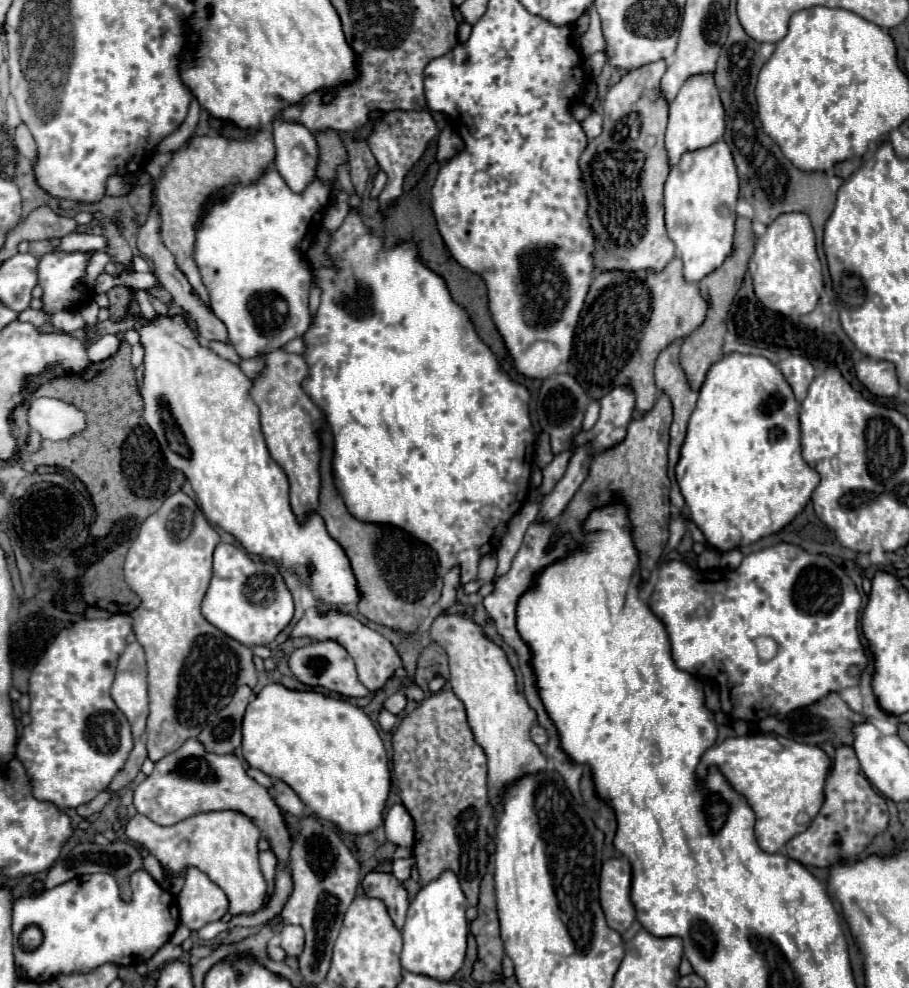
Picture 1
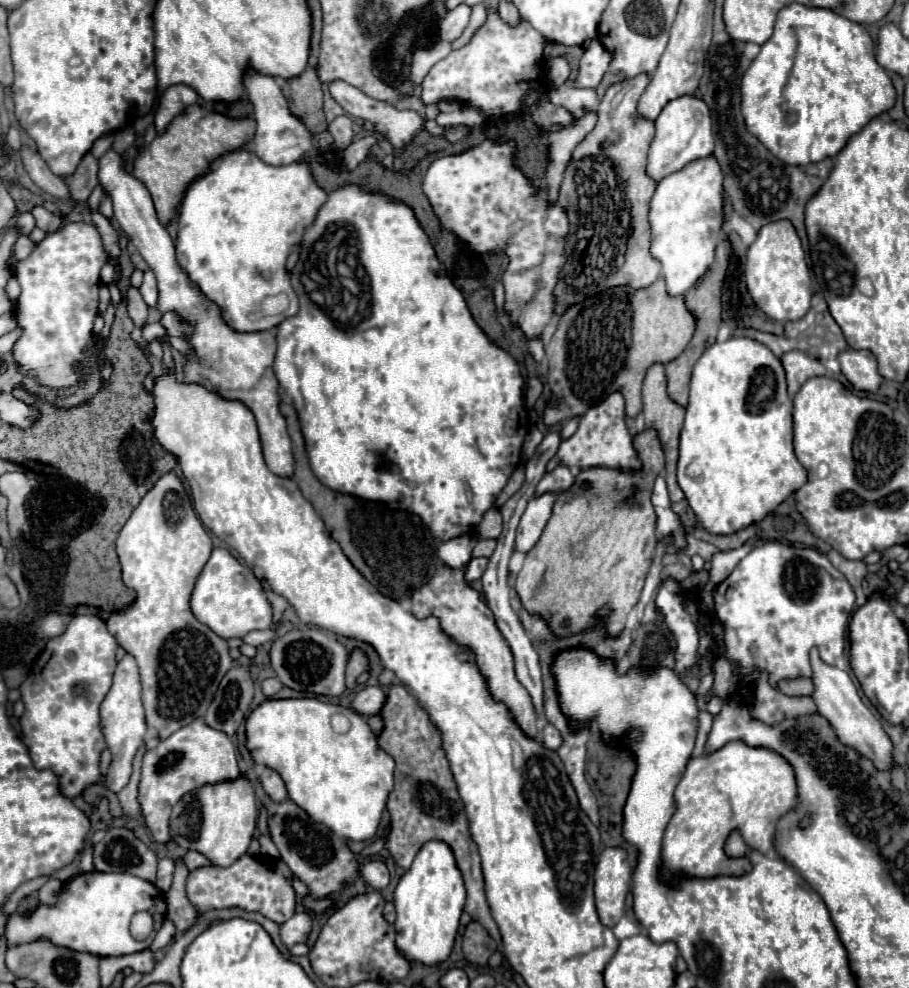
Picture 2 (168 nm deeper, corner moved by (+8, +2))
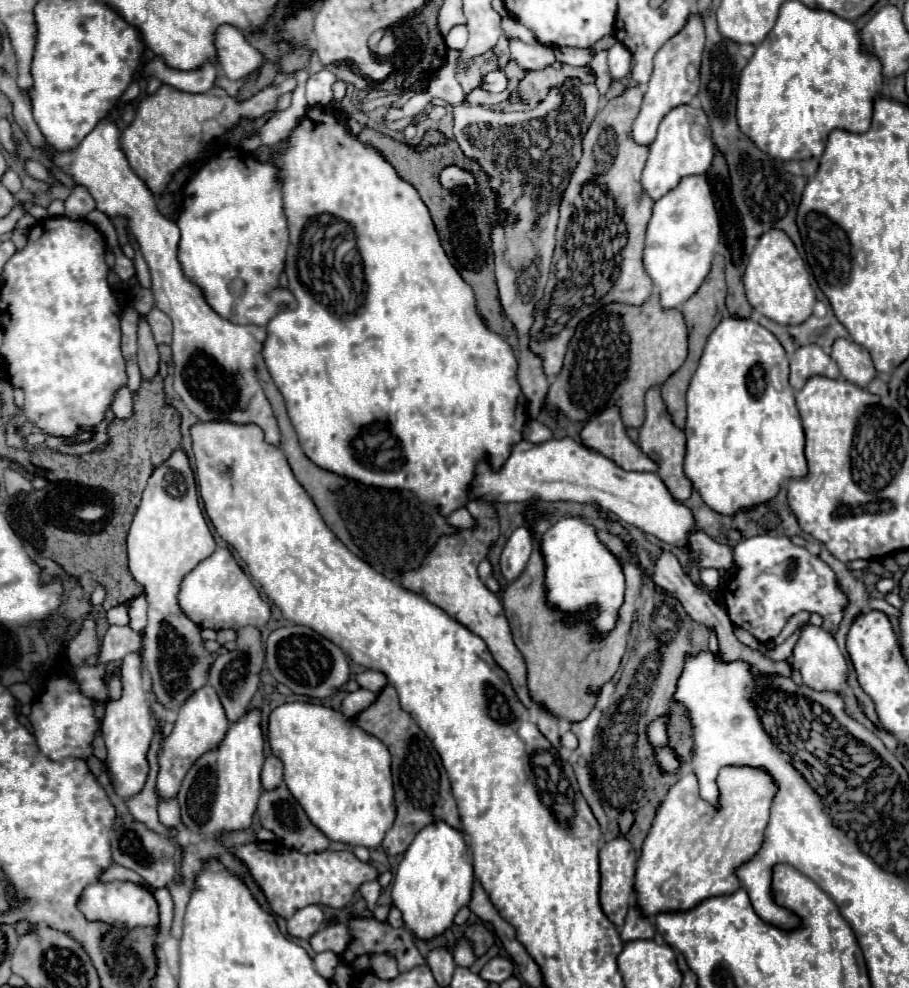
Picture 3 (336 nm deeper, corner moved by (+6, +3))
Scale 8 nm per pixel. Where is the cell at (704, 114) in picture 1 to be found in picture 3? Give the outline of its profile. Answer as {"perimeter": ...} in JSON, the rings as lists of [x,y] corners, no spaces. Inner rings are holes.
{"perimeter":[[[677,106],[663,118],[663,122],[659,124],[657,138],[649,146],[649,158],[641,176],[641,186],[653,200],[659,200],[667,192],[671,192],[681,182],[681,178],[705,174],[711,166],[711,160],[713,142],[705,112],[693,106]]]}

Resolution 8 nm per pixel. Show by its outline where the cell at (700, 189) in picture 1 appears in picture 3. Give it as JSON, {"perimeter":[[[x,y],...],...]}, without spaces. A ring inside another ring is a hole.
{"perimeter":[[[687,176],[675,190],[655,202],[643,248],[643,268],[653,280],[661,308],[679,308],[703,284],[719,244],[719,218],[705,176]]]}

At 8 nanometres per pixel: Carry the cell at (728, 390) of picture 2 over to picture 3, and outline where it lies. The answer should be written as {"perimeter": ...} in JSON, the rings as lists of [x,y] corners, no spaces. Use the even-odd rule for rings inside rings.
{"perimeter":[[[727,316],[727,318],[723,318],[717,324],[717,328],[707,338],[707,344],[705,344],[701,360],[699,360],[699,368],[695,370],[695,374],[691,378],[691,386],[687,390],[687,426],[685,426],[685,436],[687,436],[685,474],[693,482],[693,486],[699,490],[701,498],[705,500],[705,504],[709,508],[713,508],[715,512],[719,512],[719,514],[735,514],[735,512],[739,512],[743,508],[751,508],[753,504],[767,502],[767,500],[777,496],[781,484],[785,484],[789,478],[807,476],[807,460],[805,460],[805,452],[803,452],[805,450],[805,432],[803,432],[799,410],[795,406],[795,392],[789,386],[787,354],[785,354],[783,346],[779,344],[779,340],[767,328],[763,328],[761,324],[753,322],[751,318],[733,318],[733,316]]]}

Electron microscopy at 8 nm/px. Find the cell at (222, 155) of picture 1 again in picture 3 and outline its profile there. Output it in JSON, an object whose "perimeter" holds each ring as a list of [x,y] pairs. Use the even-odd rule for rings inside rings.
{"perimeter":[[[287,78],[279,88],[265,88],[257,92],[251,100],[237,102],[231,96],[227,96],[227,92],[219,86],[203,94],[191,94],[191,92],[181,92],[169,84],[163,84],[155,94],[145,96],[137,104],[133,122],[121,132],[119,140],[121,150],[131,170],[147,184],[147,188],[155,196],[161,196],[173,172],[183,164],[193,162],[205,144],[225,134],[225,130],[235,126],[241,116],[259,118],[267,110],[273,110],[277,96],[291,92],[295,86],[297,80]]]}

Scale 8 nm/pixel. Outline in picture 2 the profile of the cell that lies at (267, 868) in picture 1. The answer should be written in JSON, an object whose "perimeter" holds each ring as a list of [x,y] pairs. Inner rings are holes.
{"perimeter":[[[175,861],[173,883],[171,883],[169,891],[165,893],[167,907],[169,907],[167,919],[171,919],[175,923],[175,927],[177,927],[179,933],[187,931],[199,919],[197,909],[187,901],[187,895],[185,895],[185,879],[187,879],[187,873],[189,873],[189,869],[181,861]]]}

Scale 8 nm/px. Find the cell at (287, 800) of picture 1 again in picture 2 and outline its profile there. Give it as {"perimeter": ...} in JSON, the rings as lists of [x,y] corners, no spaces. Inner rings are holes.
{"perimeter":[[[263,769],[261,775],[259,775],[259,779],[261,779],[261,783],[263,783],[265,793],[267,793],[273,801],[287,801],[287,799],[289,799],[283,779],[281,779],[273,769]]]}

